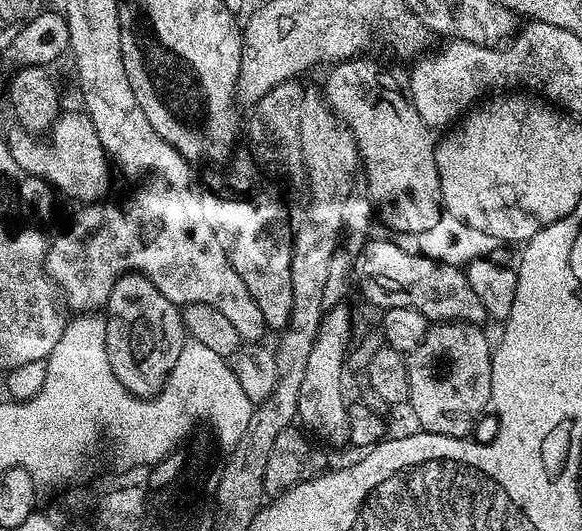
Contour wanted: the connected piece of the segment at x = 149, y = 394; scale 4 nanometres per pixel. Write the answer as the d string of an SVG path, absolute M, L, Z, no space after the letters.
M121 274L111 288L106 303L107 356L117 380L133 397L154 398L162 392L168 375L178 364L176 348L186 332L181 311L145 276Z

